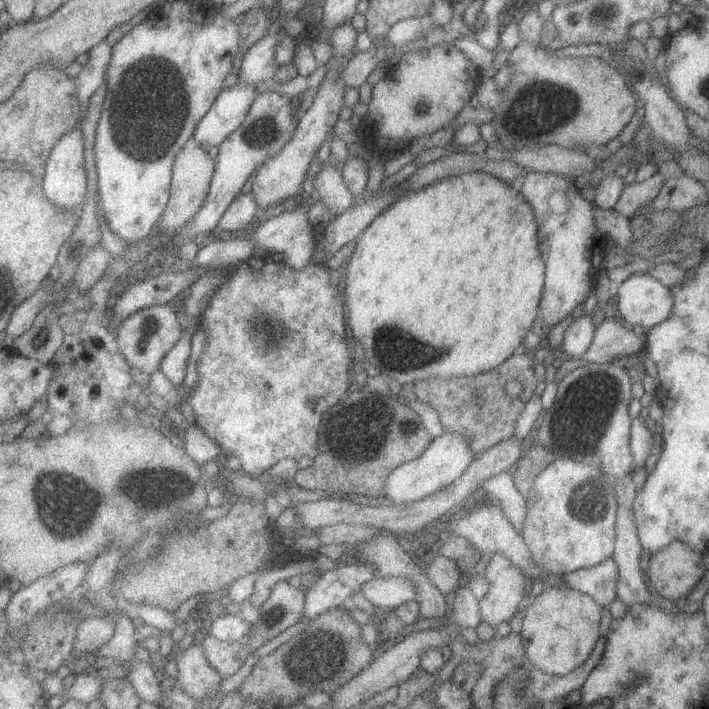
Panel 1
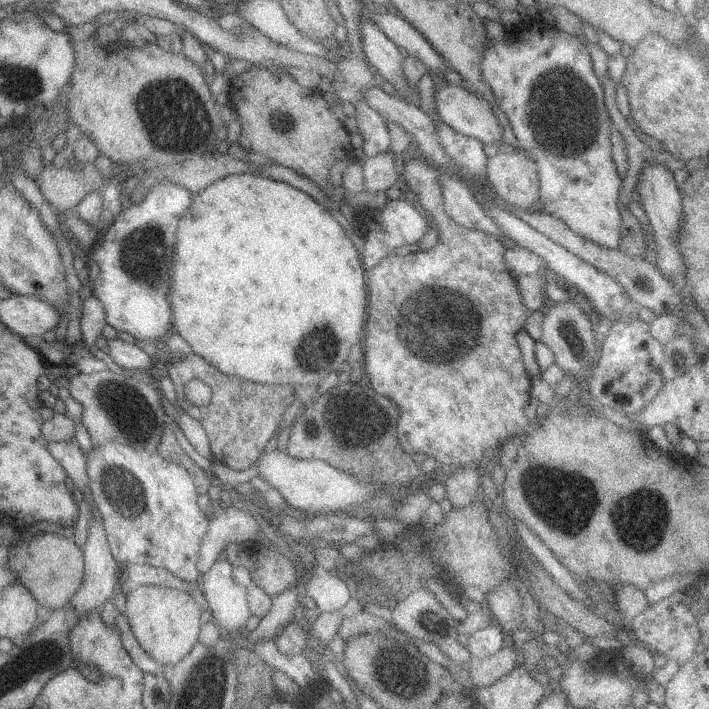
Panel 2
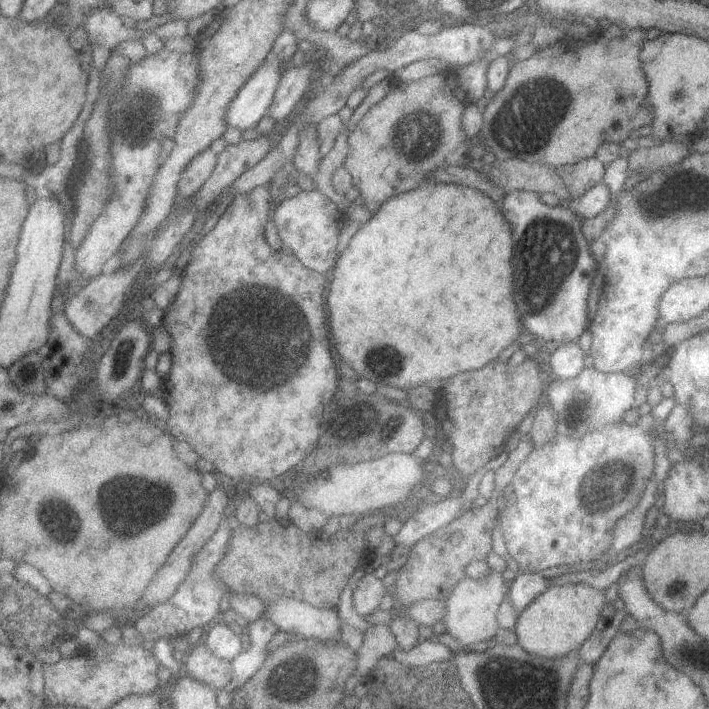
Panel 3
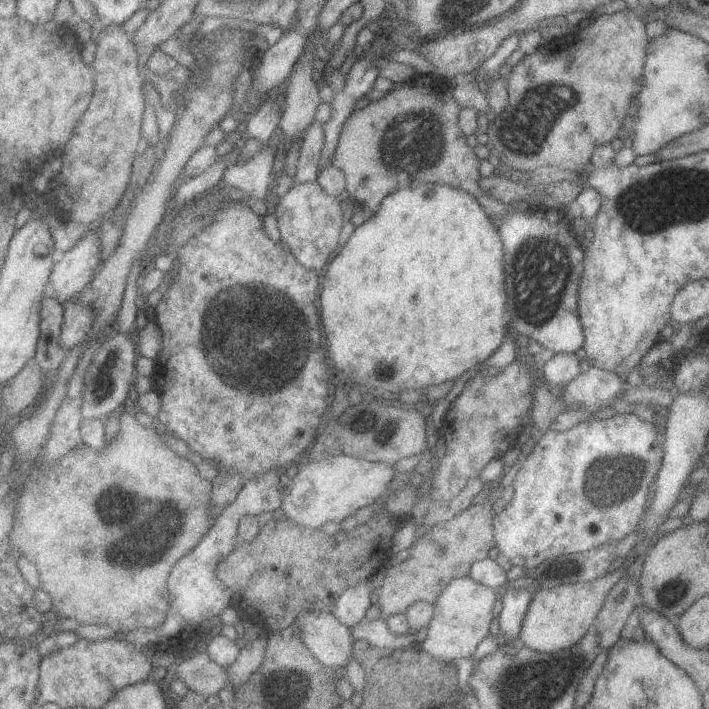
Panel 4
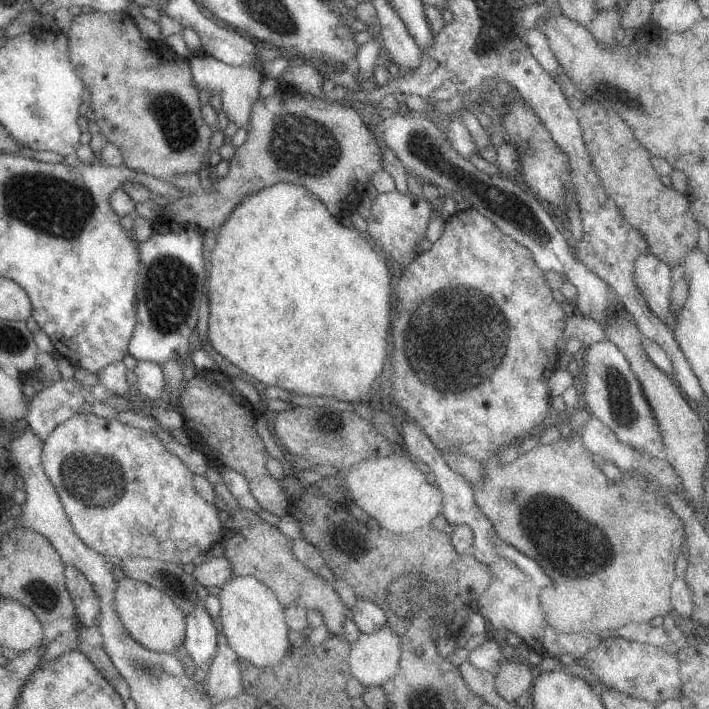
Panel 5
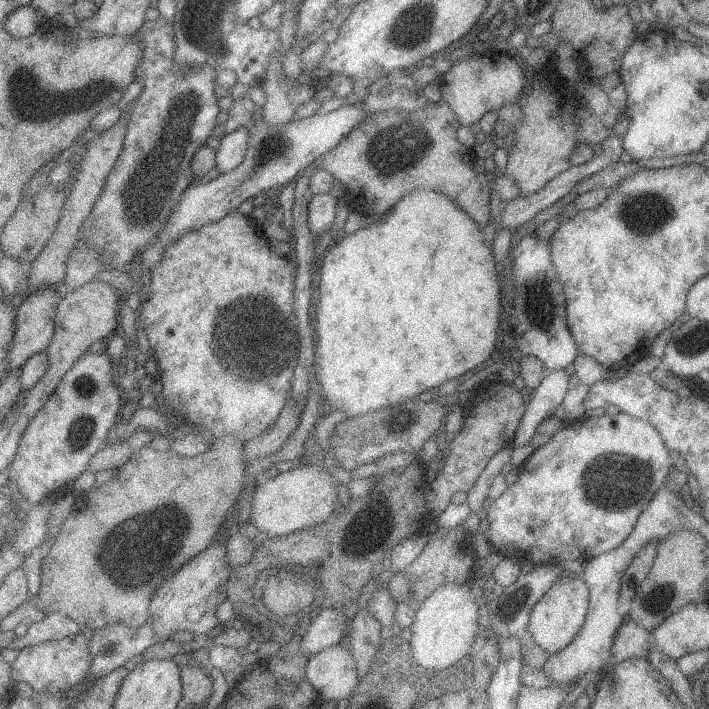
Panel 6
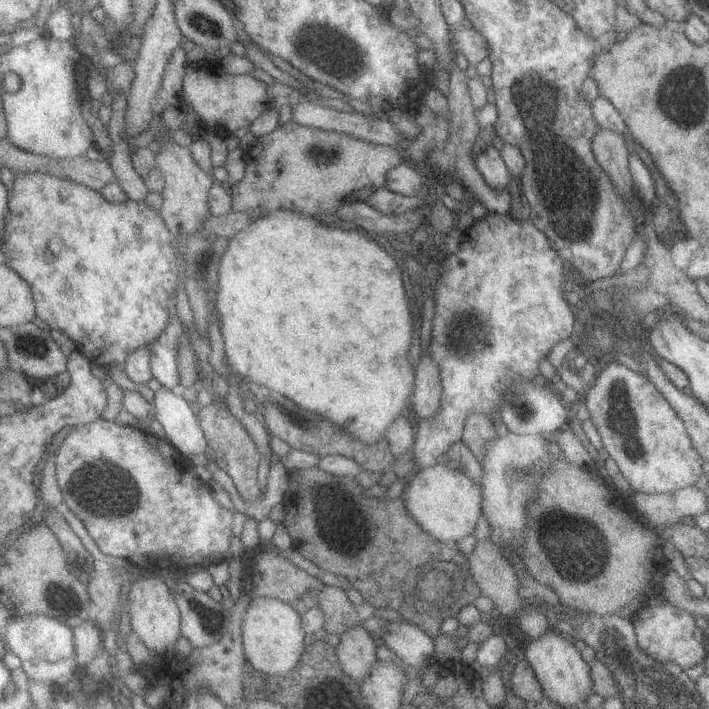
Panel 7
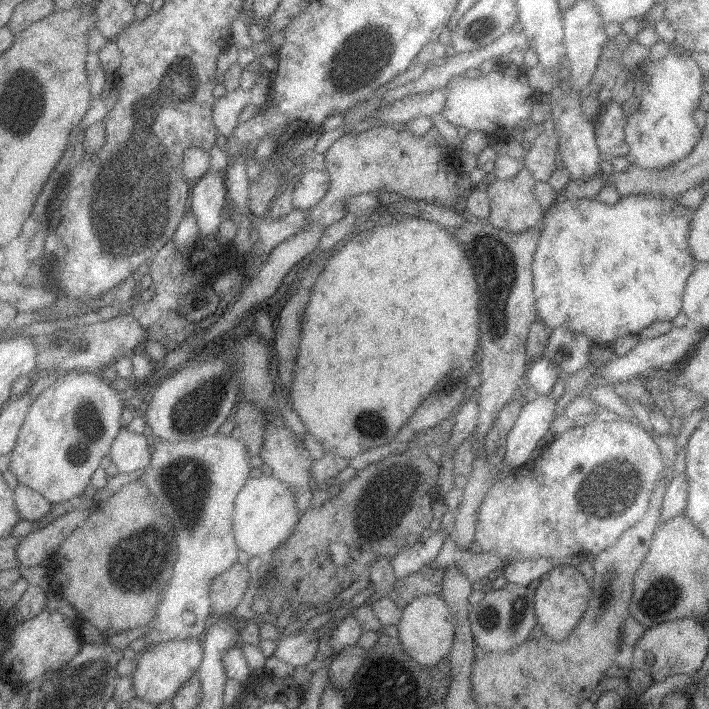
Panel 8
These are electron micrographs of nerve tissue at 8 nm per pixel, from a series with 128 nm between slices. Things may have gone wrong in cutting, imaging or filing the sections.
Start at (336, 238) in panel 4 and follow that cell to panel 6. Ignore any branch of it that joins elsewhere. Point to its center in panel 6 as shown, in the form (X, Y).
(324, 208)

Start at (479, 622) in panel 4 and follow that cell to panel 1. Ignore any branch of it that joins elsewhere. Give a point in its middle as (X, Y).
(507, 587)

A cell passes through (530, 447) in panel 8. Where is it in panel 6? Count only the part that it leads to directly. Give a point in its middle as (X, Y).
(547, 400)

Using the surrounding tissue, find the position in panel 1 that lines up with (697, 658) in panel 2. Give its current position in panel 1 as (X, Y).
(19, 655)

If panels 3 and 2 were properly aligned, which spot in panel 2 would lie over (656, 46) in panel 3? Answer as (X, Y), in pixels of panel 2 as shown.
(57, 39)

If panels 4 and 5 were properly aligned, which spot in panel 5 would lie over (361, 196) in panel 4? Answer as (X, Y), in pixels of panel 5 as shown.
(347, 196)

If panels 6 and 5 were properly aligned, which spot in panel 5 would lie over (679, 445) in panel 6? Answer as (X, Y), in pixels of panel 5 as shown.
(29, 445)

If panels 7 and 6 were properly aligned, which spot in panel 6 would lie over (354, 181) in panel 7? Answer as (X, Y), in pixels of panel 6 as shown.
(358, 180)

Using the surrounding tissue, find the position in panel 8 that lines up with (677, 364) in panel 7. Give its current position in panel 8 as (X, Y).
(26, 365)

